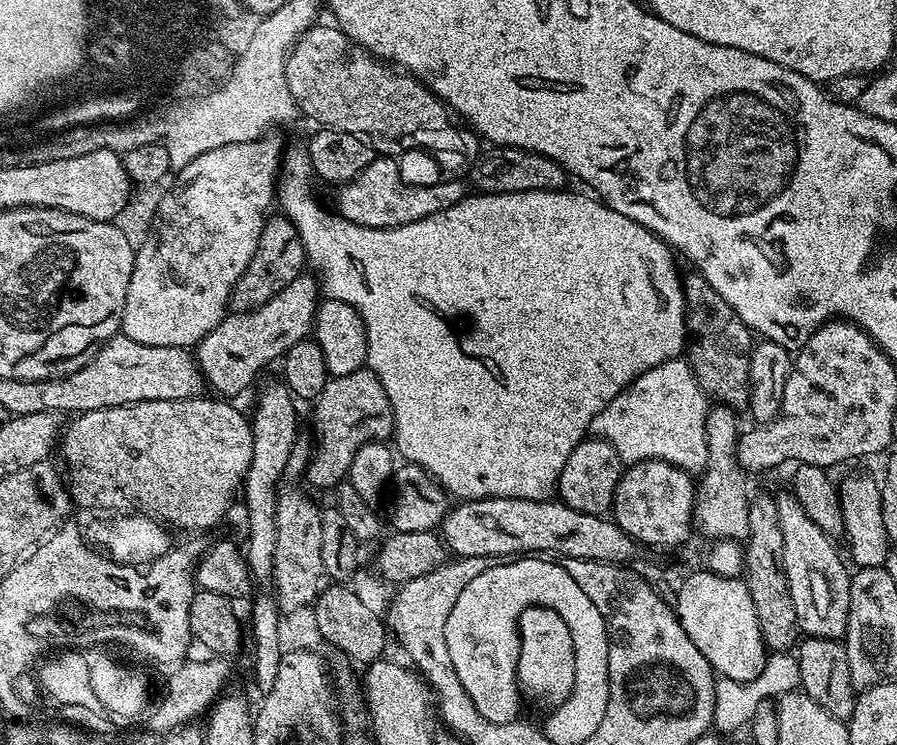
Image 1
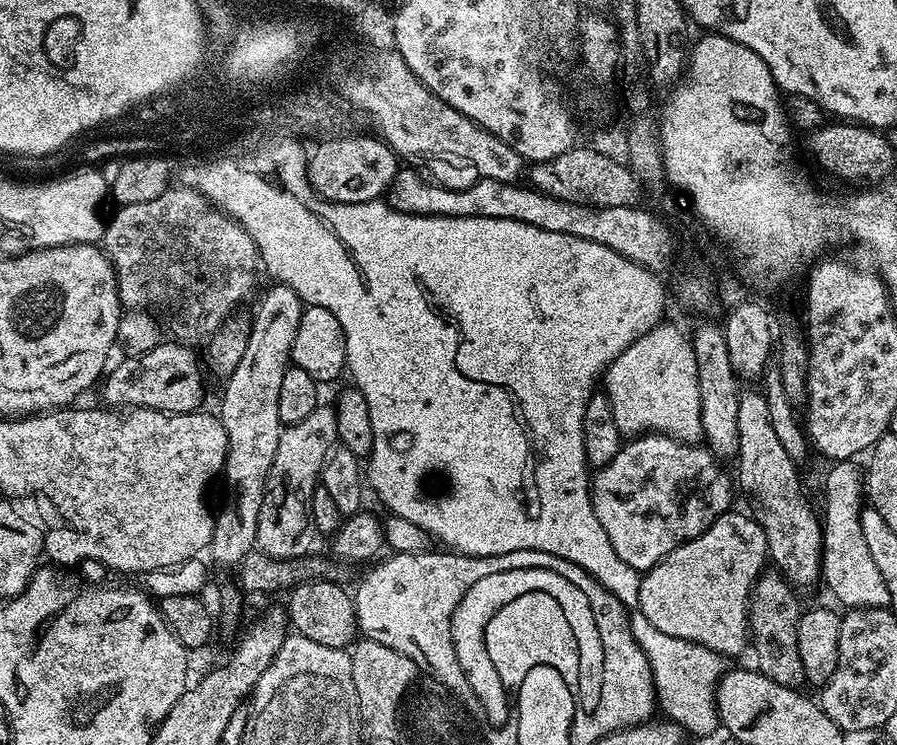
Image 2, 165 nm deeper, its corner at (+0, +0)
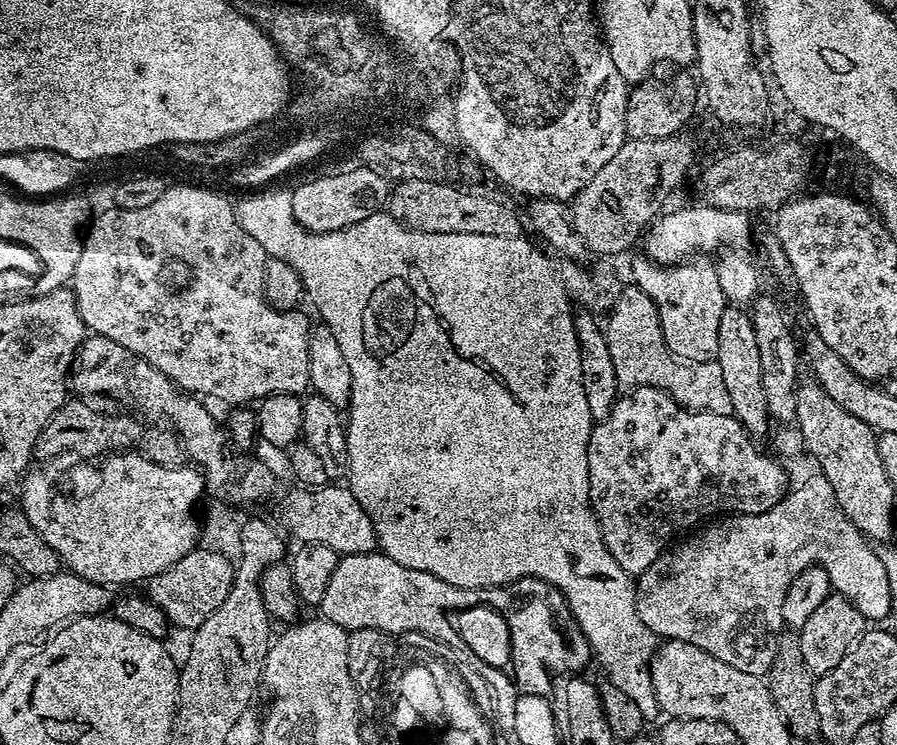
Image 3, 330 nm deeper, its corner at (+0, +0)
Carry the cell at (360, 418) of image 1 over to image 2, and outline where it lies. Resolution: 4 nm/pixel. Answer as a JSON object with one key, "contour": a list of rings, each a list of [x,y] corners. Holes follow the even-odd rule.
{"contour":[[[321,406],[302,418],[302,422],[281,427],[278,438],[278,450],[274,450],[274,462],[270,466],[268,481],[264,487],[262,506],[258,510],[258,530],[256,531],[256,548],[273,556],[276,560],[296,560],[300,556],[309,555],[318,541],[318,533],[312,524],[310,505],[314,490],[320,484],[320,471],[328,461],[328,453],[337,443],[336,410],[332,406]]]}

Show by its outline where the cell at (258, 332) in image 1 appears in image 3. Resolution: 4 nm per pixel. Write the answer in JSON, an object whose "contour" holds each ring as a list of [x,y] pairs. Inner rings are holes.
{"contour":[[[84,398],[69,399],[46,422],[46,426],[36,439],[35,455],[60,456],[63,452],[77,452],[80,458],[115,453],[117,450],[128,450],[139,441],[142,435],[142,424],[139,419],[127,420],[124,416],[99,416]]]}

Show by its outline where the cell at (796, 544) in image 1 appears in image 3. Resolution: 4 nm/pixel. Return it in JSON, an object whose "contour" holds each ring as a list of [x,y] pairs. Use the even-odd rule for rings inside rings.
{"contour":[[[725,307],[718,325],[718,354],[715,359],[718,362],[718,366],[722,369],[722,378],[726,385],[726,391],[730,393],[732,415],[744,427],[749,437],[767,437],[770,432],[770,417],[768,415],[768,407],[766,406],[766,393],[762,390],[762,365],[760,356],[758,355],[758,342],[754,335],[754,322],[752,321],[752,317],[743,307]]]}

